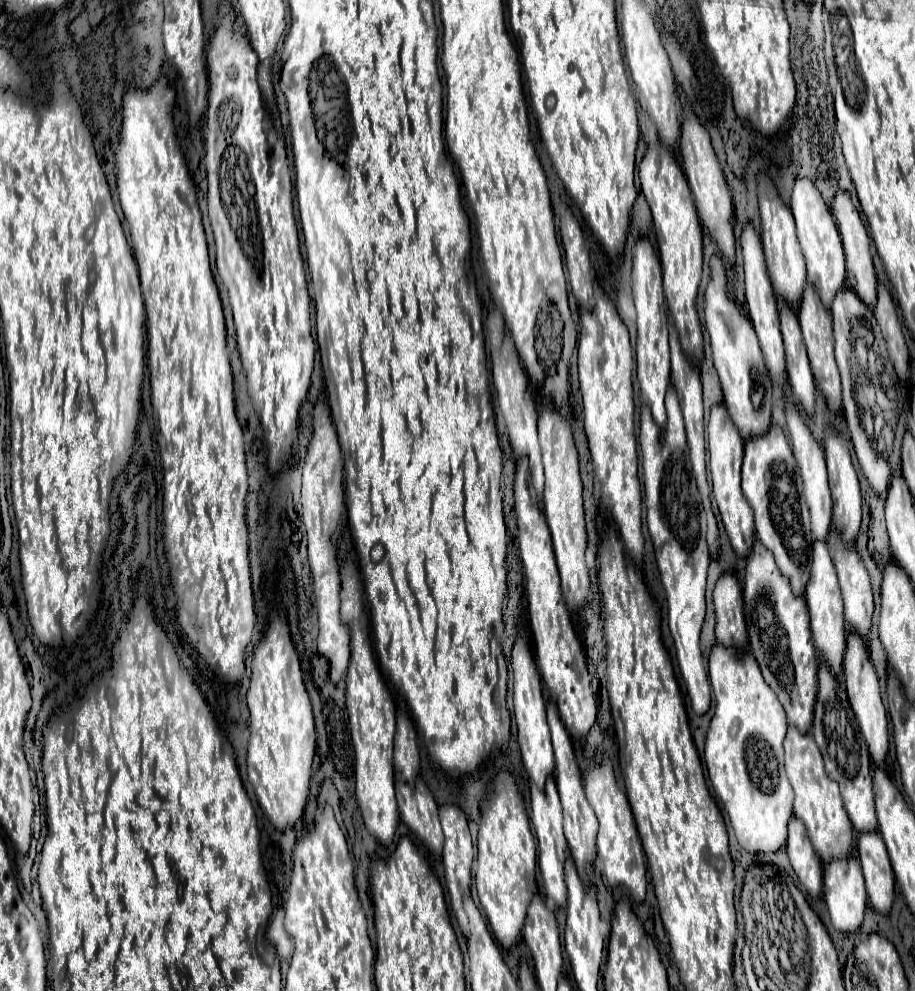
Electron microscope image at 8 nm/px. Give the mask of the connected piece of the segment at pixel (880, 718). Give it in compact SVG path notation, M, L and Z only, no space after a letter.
M851 633L847 637L847 651L845 651L845 661L843 661L843 675L845 675L845 683L847 683L847 695L849 695L849 703L851 709L855 713L855 719L859 723L859 729L869 745L871 751L871 759L881 765L887 749L889 749L889 721L887 721L887 711L883 707L881 701L881 691L879 691L879 677L875 673L875 667L871 663L869 657L869 649L867 649L867 641L857 635Z

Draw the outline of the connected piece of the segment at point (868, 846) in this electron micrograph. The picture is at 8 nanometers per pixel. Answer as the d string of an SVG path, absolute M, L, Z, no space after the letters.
M879 831L861 833L857 841L857 851L865 875L869 901L875 911L887 915L895 897L895 875Z

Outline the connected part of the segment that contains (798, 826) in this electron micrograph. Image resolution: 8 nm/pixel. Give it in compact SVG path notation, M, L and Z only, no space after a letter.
M793 817L789 821L789 837L787 837L787 853L791 865L807 889L809 897L817 897L823 887L823 863L819 855L813 851L813 845L807 837L807 829L801 819Z

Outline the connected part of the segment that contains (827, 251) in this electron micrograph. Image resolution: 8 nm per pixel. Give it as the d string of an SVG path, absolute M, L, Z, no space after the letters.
M811 179L795 181L793 193L791 193L791 211L795 215L799 243L801 243L805 261L807 261L807 281L819 291L823 305L829 309L835 293L845 285L845 279L847 279L845 255L843 255L843 245L841 245L841 237L839 237L835 219Z

